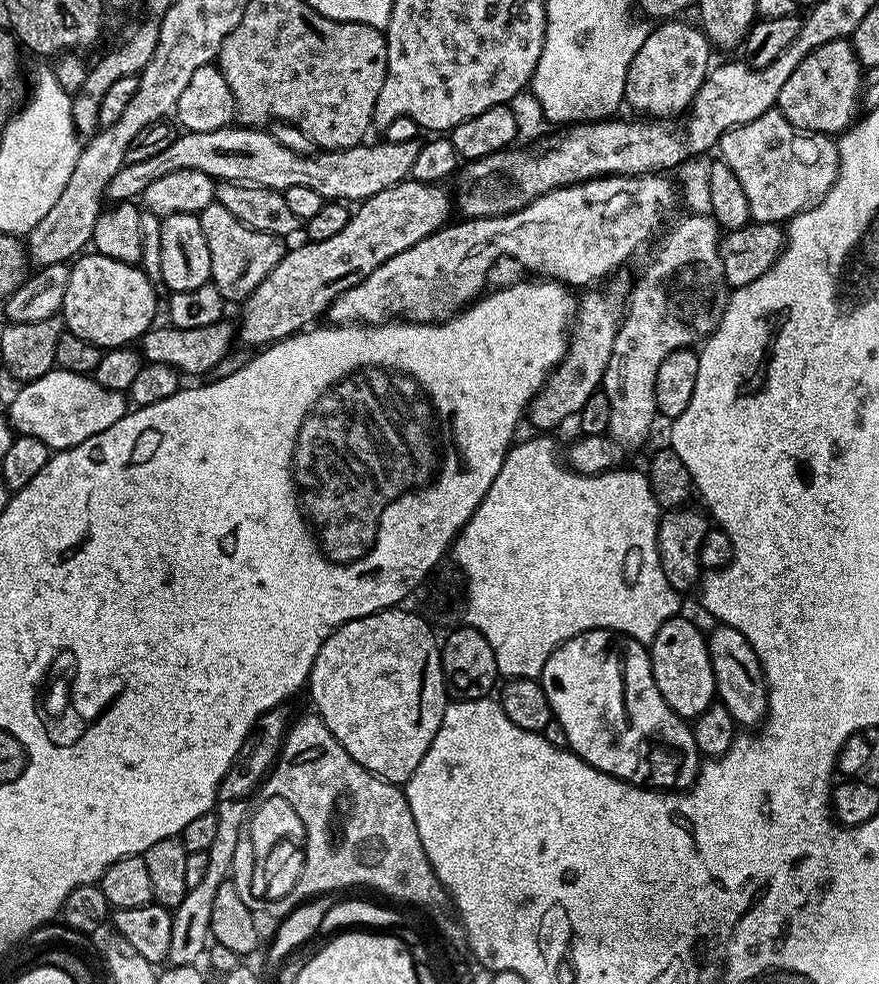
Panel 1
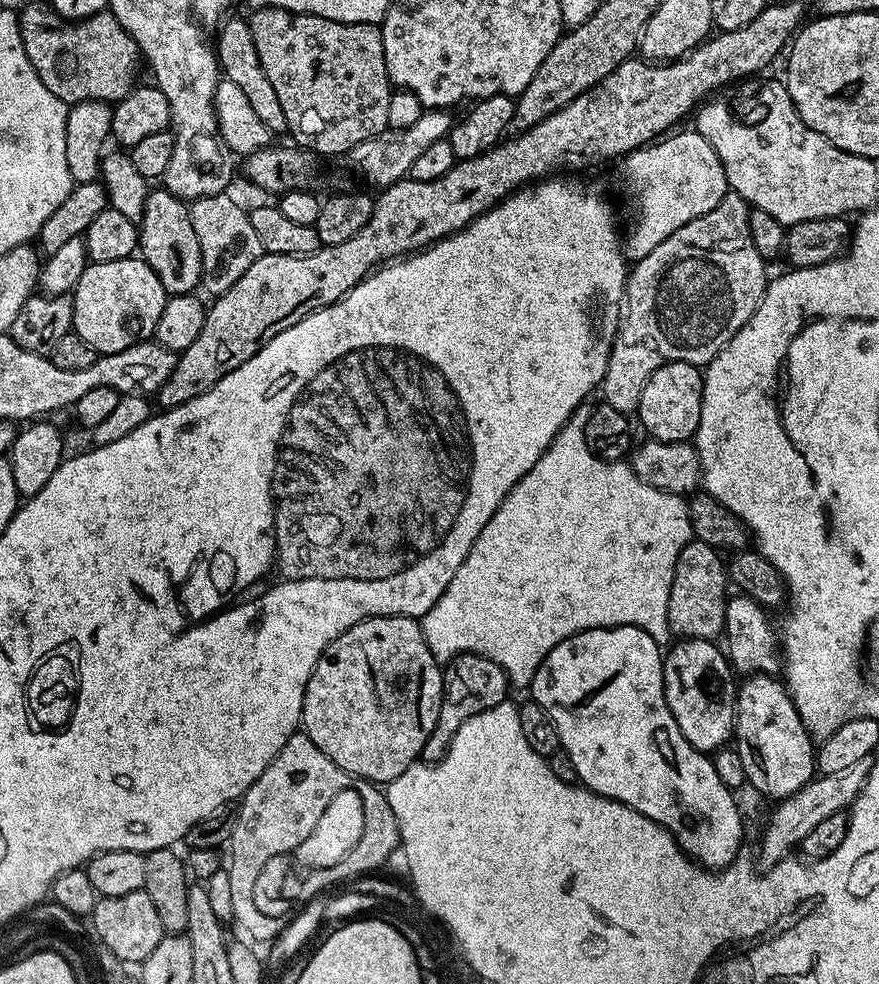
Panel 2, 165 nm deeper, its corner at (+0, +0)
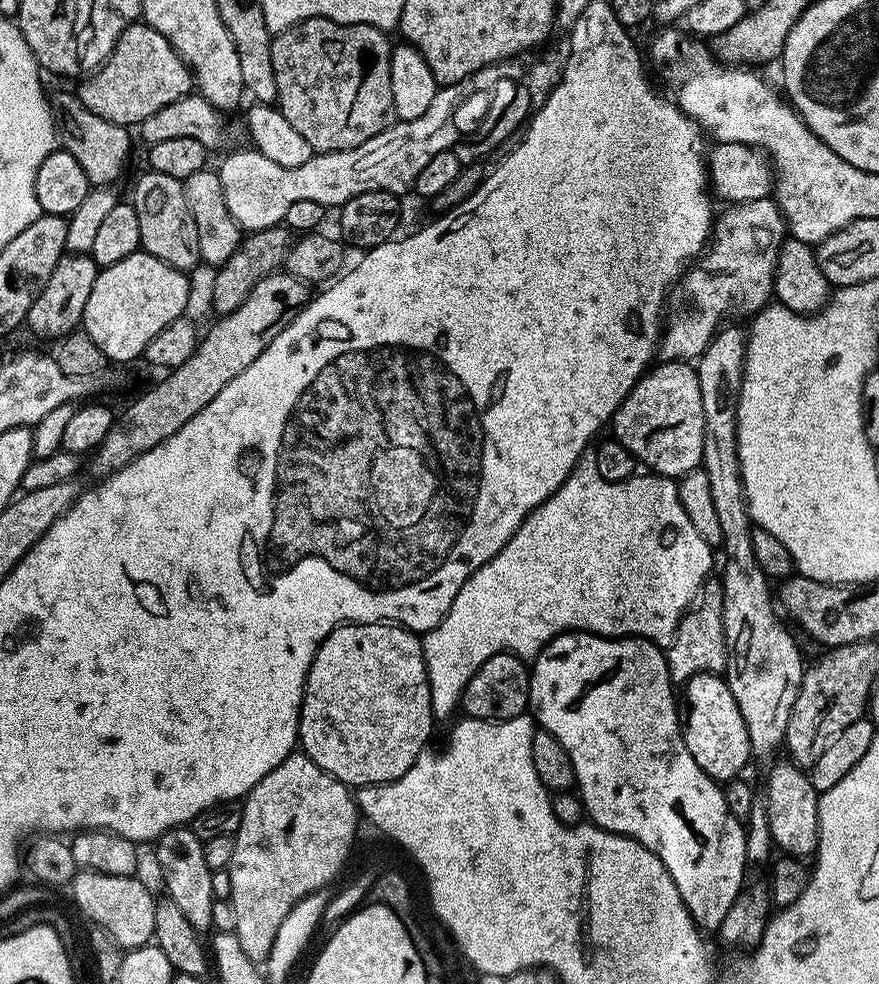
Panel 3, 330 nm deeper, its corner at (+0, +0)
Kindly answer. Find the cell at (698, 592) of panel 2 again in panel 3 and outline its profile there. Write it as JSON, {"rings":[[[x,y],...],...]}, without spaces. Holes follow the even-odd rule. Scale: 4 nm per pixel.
{"rings":[[[709,578],[704,581],[698,599],[680,619],[678,630],[674,634],[672,643],[667,645],[668,673],[672,676],[673,685],[683,686],[690,678],[703,672],[723,673],[728,666],[728,643],[724,633],[724,586],[719,579]]]}

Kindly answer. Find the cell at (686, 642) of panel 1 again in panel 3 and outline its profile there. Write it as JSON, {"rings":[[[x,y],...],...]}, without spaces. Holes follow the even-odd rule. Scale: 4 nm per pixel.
{"rings":[[[703,672],[690,678],[683,685],[682,696],[688,699],[688,713],[682,716],[682,731],[686,750],[690,750],[694,762],[710,779],[727,782],[737,779],[740,772],[752,760],[750,734],[746,734],[746,722],[742,722],[742,710],[730,694],[730,686],[723,675],[714,672]]]}

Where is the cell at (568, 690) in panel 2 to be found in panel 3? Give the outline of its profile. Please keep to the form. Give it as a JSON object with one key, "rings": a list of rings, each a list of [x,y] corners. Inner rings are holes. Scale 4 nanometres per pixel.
{"rings":[[[564,632],[560,636],[555,636],[531,661],[528,678],[528,706],[535,723],[543,731],[554,734],[554,738],[562,742],[566,754],[570,754],[570,762],[574,762],[574,774],[576,775],[575,787],[578,789],[580,799],[584,801],[587,819],[598,828],[629,836],[631,840],[637,840],[642,846],[646,846],[646,850],[650,850],[663,862],[670,878],[674,878],[674,886],[678,886],[684,899],[684,905],[691,913],[697,928],[718,930],[726,914],[730,914],[730,906],[734,906],[734,902],[740,897],[746,884],[744,871],[749,871],[750,868],[746,858],[746,838],[744,837],[746,828],[738,817],[730,814],[730,806],[726,806],[723,787],[717,781],[710,779],[702,770],[702,766],[694,762],[690,750],[686,750],[682,716],[679,711],[676,713],[676,696],[672,691],[674,691],[674,685],[672,676],[668,673],[667,655],[648,640],[594,636],[590,632]]]}

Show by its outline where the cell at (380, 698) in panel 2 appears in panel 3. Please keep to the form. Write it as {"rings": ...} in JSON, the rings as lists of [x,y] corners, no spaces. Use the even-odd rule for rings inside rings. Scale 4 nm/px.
{"rings":[[[345,622],[322,641],[304,683],[298,737],[304,755],[322,770],[349,786],[394,782],[429,747],[432,724],[428,667],[424,661],[424,645],[417,633],[387,622]]]}

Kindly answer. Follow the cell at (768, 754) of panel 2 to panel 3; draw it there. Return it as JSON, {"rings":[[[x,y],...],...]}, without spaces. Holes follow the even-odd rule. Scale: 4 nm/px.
{"rings":[[[791,762],[780,763],[773,763],[767,769],[768,781],[764,784],[764,792],[762,788],[763,799],[768,801],[772,843],[783,855],[808,858],[808,855],[811,857],[818,848],[820,797],[814,790],[811,775],[805,769]]]}

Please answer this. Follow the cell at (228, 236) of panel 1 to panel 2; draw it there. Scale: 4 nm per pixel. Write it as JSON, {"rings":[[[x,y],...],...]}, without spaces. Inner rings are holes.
{"rings":[[[221,194],[207,196],[191,201],[188,213],[190,222],[194,222],[194,234],[198,234],[198,246],[202,250],[202,274],[200,282],[203,291],[209,292],[209,297],[221,296],[265,251],[258,238],[254,226],[250,226],[250,218],[246,208],[236,200],[231,200],[231,195]]]}

